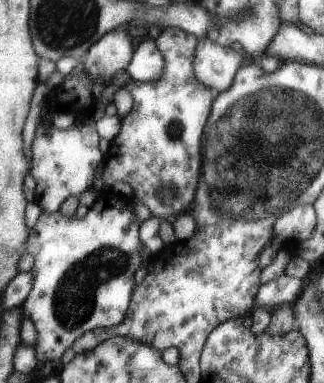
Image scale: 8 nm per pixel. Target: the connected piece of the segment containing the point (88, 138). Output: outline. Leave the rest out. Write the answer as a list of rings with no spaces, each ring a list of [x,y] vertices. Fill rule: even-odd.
[[[48,117],[44,118],[42,125],[38,125],[32,143],[32,177],[36,182],[35,199],[41,209],[46,212],[55,212],[72,196],[92,187],[94,173],[106,155],[98,148],[100,136],[96,127],[86,123],[78,123],[75,127],[65,130],[53,129]]]

